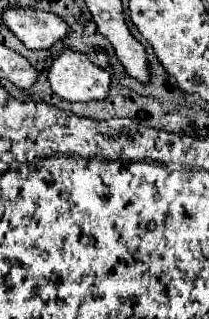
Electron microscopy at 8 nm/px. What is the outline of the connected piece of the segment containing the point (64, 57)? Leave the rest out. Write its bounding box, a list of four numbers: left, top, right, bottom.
[49,48,109,102]

